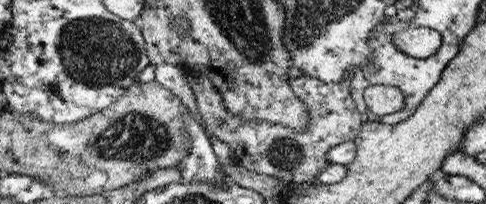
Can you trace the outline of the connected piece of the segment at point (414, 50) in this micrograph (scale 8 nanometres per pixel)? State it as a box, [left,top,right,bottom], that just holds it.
[392,26,442,59]

